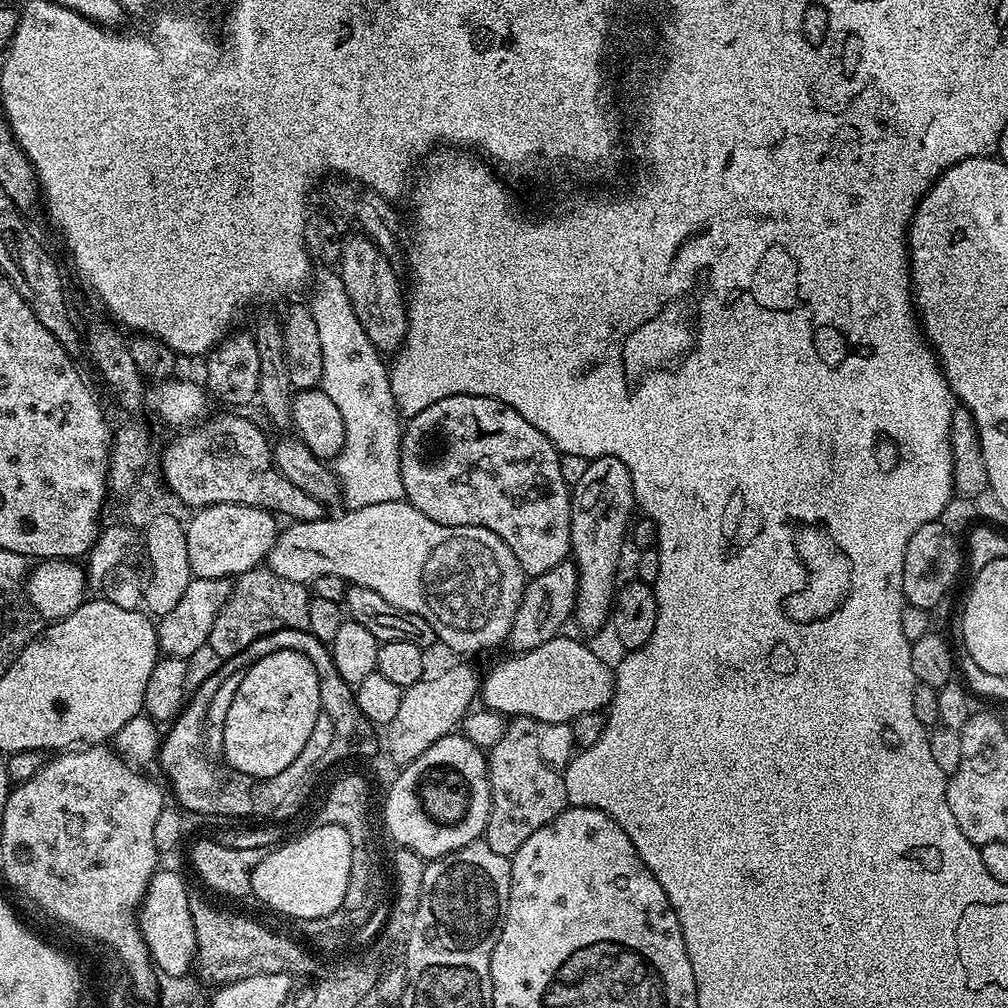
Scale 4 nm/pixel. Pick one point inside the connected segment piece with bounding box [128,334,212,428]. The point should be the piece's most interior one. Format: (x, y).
(183, 403)

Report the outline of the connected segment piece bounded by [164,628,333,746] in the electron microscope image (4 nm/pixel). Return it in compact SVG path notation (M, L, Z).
M286 630L275 631L274 634L263 635L257 641L252 642L244 651L240 651L238 655L234 655L228 661L225 661L219 670L219 673L212 675L202 684L202 686L193 693L183 711L176 717L173 724L169 727L170 732L166 732L164 740L170 744L201 744L205 745L206 736L202 728L207 725L208 700L213 696L214 691L218 690L223 677L234 676L244 671L258 658L264 658L268 654L276 653L278 650L288 649L294 650L296 653L304 653L313 664L331 664L333 662L332 651L329 645L324 644L320 639L314 637L312 632L304 630Z

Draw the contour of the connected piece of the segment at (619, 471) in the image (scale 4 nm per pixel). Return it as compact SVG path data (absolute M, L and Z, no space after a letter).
M601 456L598 460L589 460L586 475L582 478L582 482L574 485L571 493L570 556L575 560L578 570L574 620L586 631L596 632L603 624L605 627L610 620L614 597L618 591L616 571L620 568L624 540L626 544L626 537L630 532L632 508L634 509L636 504L636 496L632 493L630 470L613 456Z

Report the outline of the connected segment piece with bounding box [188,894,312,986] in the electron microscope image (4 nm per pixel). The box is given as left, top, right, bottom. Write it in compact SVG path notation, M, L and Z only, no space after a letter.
M196 894L189 895L190 914L194 918L194 934L196 935L196 963L195 971L200 971L204 980L209 980L212 986L233 984L242 978L254 978L254 974L297 974L307 973L312 960L304 948L299 948L288 936L251 920L248 916L239 916L236 912L223 912L220 908L211 908L202 897Z

